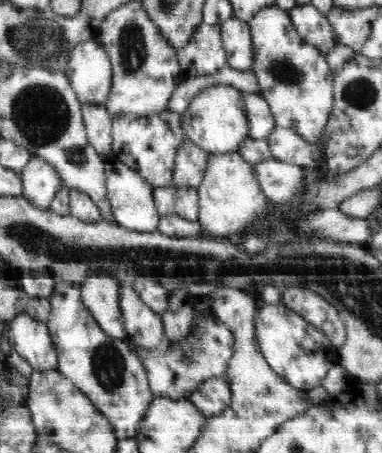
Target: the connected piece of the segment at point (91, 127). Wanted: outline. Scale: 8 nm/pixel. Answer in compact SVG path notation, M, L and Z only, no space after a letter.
M86 103L81 108L83 115L83 125L89 141L89 145L93 147L103 161L112 158L112 135L111 121L112 118L105 109L105 104L94 106L93 103Z

